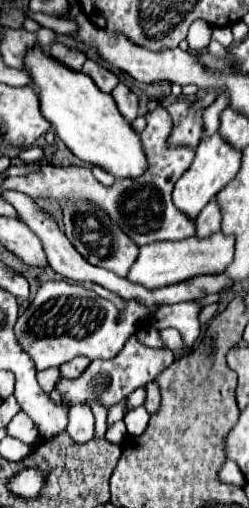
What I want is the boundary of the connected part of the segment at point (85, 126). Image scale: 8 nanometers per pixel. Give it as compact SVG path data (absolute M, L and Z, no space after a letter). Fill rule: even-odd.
M31 49L27 53L25 71L35 81L43 117L53 125L57 137L75 157L111 173L115 179L135 179L147 171L147 157L143 153L139 135L133 131L131 123L123 119L113 97L99 91L91 77L59 65L41 49Z

